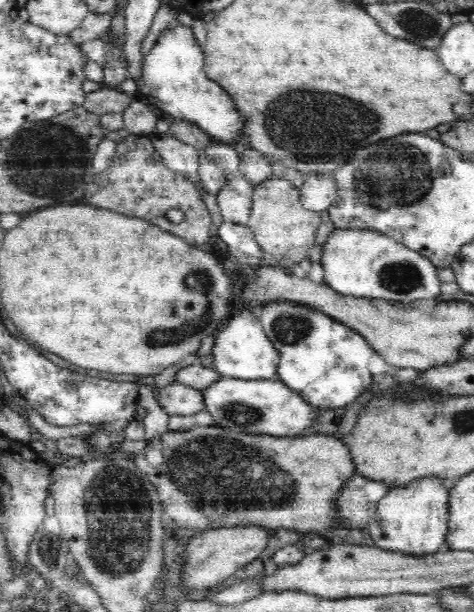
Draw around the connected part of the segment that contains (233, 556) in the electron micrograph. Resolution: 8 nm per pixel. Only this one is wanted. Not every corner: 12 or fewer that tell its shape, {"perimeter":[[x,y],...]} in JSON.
{"perimeter":[[208,529],[190,539],[181,586],[206,590],[261,558],[270,529]]}

